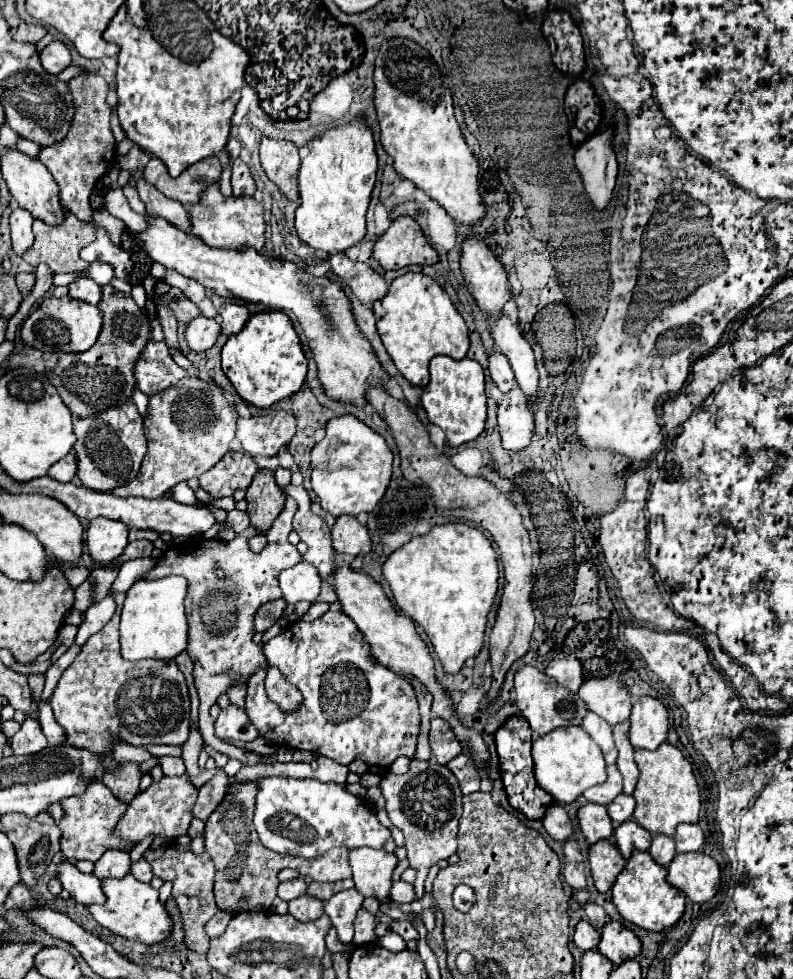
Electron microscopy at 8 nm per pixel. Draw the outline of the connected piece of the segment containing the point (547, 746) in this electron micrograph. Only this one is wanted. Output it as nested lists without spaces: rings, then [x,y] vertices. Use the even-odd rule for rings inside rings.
[[[580,726],[556,728],[550,734],[540,736],[532,744],[532,758],[534,758],[536,782],[548,794],[552,794],[554,800],[562,804],[576,800],[586,788],[602,784],[606,778],[606,762],[602,758],[600,748]]]

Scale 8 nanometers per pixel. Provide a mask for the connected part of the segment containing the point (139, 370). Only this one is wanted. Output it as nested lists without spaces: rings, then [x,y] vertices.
[[[150,340],[140,362],[136,362],[136,382],[146,396],[162,394],[186,376],[190,374],[172,360],[166,342]]]

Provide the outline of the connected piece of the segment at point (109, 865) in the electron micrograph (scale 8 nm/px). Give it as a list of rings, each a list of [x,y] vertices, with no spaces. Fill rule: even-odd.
[[[110,848],[102,854],[102,858],[94,866],[94,876],[100,880],[106,878],[124,878],[130,872],[130,854],[126,850]]]

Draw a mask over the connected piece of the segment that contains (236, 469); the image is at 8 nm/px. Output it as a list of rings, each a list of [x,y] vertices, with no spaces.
[[[228,452],[216,466],[200,476],[200,486],[212,496],[232,496],[236,490],[248,490],[258,464],[244,452]]]

